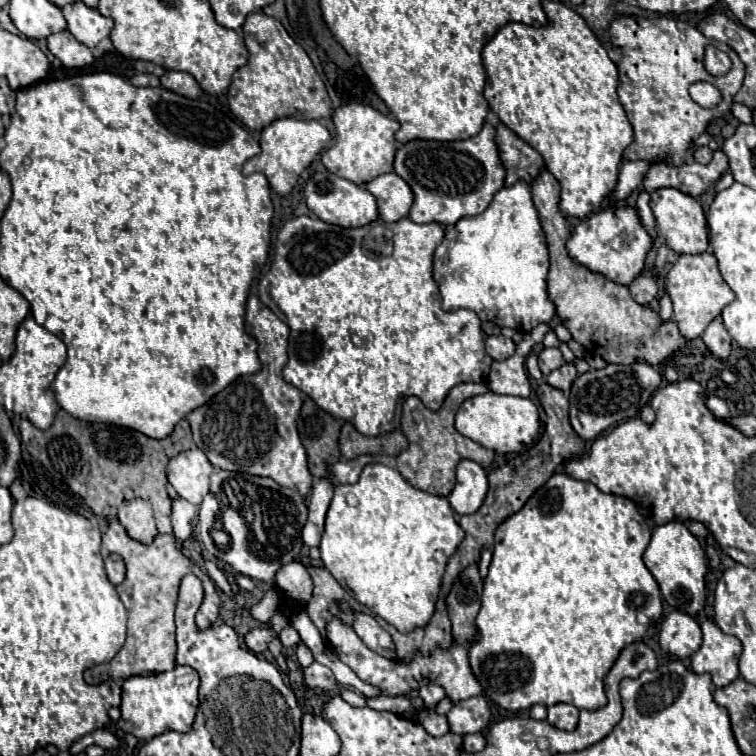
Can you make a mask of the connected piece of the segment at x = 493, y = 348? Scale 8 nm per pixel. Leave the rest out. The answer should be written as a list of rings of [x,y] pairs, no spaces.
[[[492,335],[486,339],[486,353],[496,359],[496,361],[504,361],[506,357],[510,357],[514,353],[514,341],[512,339],[504,339],[502,335]]]

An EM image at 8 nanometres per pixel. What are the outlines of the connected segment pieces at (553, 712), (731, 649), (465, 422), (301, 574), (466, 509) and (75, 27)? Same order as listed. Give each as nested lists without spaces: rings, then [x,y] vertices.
[[[556,703],[548,707],[548,723],[552,723],[558,729],[572,731],[578,725],[578,709],[568,703]]]
[[[704,621],[700,627],[704,633],[704,643],[692,655],[690,667],[694,673],[710,673],[716,687],[726,687],[740,677],[738,659],[742,653],[742,643],[738,637],[724,633],[714,621]]]
[[[486,391],[482,395],[466,399],[460,405],[460,409],[456,411],[456,429],[464,437],[484,445],[486,449],[492,449],[496,453],[516,453],[524,451],[538,437],[540,417],[536,405],[530,399]]]
[[[298,561],[280,569],[280,573],[276,577],[276,585],[284,591],[292,589],[292,593],[284,593],[286,597],[292,597],[288,601],[294,601],[294,603],[300,603],[300,605],[306,605],[310,601],[312,579],[310,579],[310,573],[306,571],[306,567]]]
[[[462,459],[458,463],[456,485],[448,495],[452,509],[460,515],[470,515],[478,511],[488,491],[488,475],[486,471],[474,463],[472,459]]]
[[[82,1],[70,3],[62,7],[62,13],[68,21],[68,31],[80,41],[86,43],[86,47],[94,47],[98,41],[110,35],[114,21],[110,17],[104,17],[98,9],[86,7]]]

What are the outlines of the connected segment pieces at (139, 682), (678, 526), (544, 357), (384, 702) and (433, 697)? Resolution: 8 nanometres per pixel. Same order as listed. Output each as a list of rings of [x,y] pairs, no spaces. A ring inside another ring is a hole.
[[[176,665],[172,671],[144,675],[144,677],[128,677],[122,683],[122,717],[118,727],[124,733],[132,733],[140,741],[152,739],[164,731],[190,731],[196,711],[198,711],[198,673],[192,667]]]
[[[668,521],[664,525],[658,525],[652,531],[652,541],[646,547],[644,563],[648,571],[654,575],[654,579],[660,585],[660,591],[666,599],[666,603],[674,609],[686,611],[688,615],[696,615],[704,605],[704,577],[706,577],[706,553],[700,545],[700,541],[690,533],[688,525],[684,521]]]
[[[544,347],[540,353],[538,353],[538,365],[542,369],[544,375],[548,375],[550,371],[558,369],[564,365],[564,357],[560,353],[558,347]]]
[[[372,697],[366,699],[366,703],[376,711],[392,711],[398,715],[404,715],[406,711],[412,711],[412,703],[406,697]]]
[[[429,683],[419,689],[419,696],[424,701],[426,708],[434,708],[436,703],[443,699],[443,688],[434,683]]]

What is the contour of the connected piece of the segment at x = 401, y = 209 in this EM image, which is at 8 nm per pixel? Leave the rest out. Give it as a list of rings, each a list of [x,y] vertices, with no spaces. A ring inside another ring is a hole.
[[[384,173],[366,183],[364,189],[368,189],[378,199],[380,219],[386,223],[394,223],[406,217],[414,203],[414,193],[410,185],[396,173]]]

